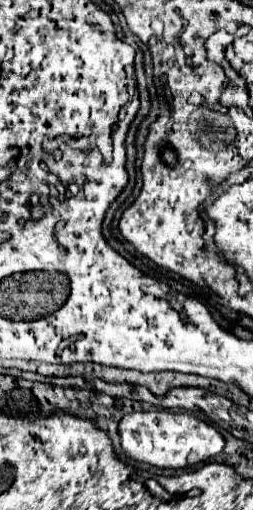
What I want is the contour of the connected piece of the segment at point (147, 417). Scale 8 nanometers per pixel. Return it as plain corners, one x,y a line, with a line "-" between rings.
132,412
120,420
118,434
128,458
162,470
182,470
204,464
212,456
220,454
226,444
224,436
212,424
190,412

